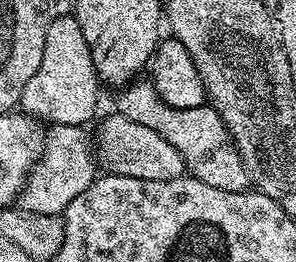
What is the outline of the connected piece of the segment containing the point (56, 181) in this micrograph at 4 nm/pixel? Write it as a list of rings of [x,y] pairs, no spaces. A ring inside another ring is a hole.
[[[53,125],[46,130],[45,140],[43,142],[43,154],[40,155],[39,161],[31,168],[31,174],[27,177],[27,182],[23,185],[23,192],[17,198],[18,208],[36,213],[37,215],[60,216],[93,183],[97,176],[97,157],[93,152],[93,141],[87,138],[88,130],[82,125]]]

